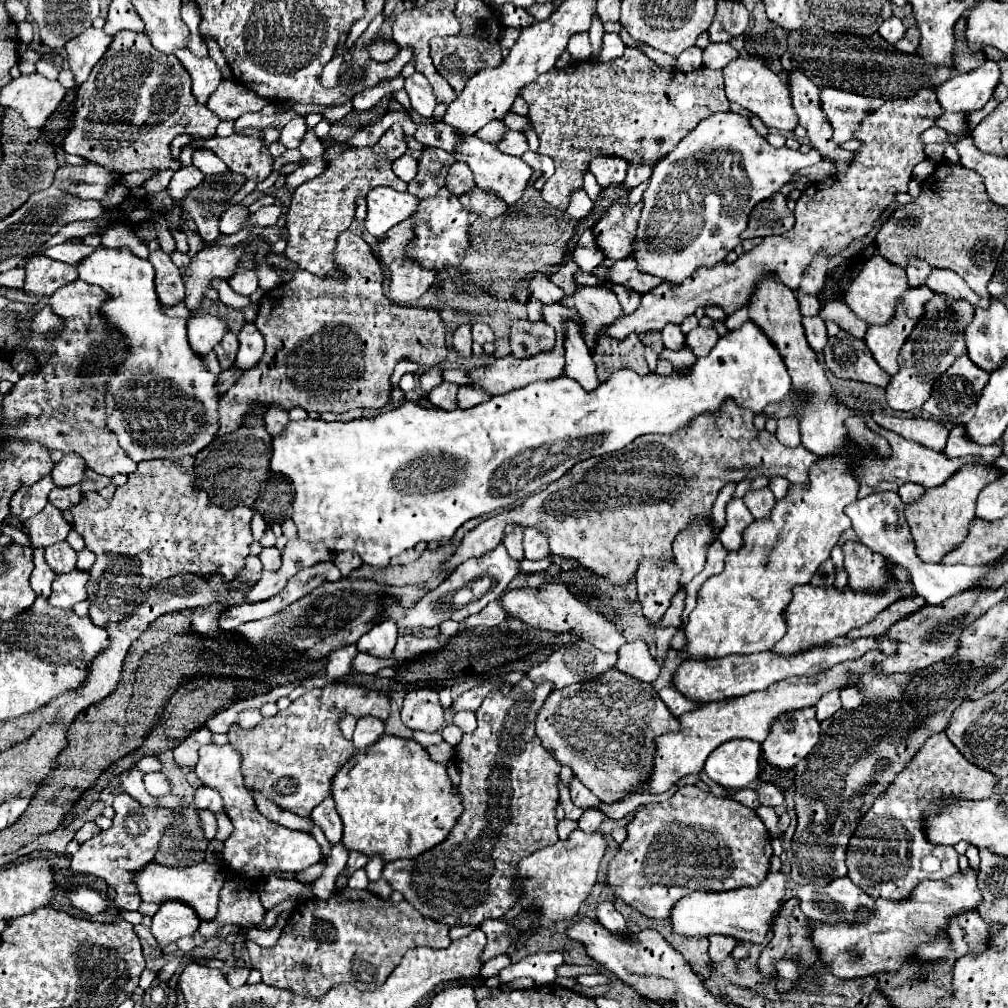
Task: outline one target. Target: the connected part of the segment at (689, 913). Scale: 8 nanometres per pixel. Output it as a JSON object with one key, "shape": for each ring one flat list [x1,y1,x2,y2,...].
{"shape":[[783,871,771,873,763,883,755,887,743,887,723,893,701,893,695,891,689,897,683,897,671,911,673,929,685,937,709,937,709,935,727,935,743,943,763,943,769,933,783,901,787,899,787,877]]}

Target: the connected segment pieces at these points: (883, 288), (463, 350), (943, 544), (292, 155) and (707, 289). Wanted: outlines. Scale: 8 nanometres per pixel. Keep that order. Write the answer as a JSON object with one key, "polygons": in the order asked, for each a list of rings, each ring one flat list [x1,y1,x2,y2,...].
{"polygons":[[[873,255,865,263,865,267,861,269,861,273,851,281,847,293,843,295,843,301,849,305,849,309,857,317,861,317,863,321,867,321,869,325,887,325,887,321,891,321,891,317,895,315,897,301,903,297,903,293,907,289,909,289,909,283,907,283,905,269,889,263,881,255]],[[461,325,453,335,453,349,457,351,457,355,471,357,471,343,471,325]],[[967,465,961,467,951,479,947,479,937,489,927,489,925,495,917,501,905,507,907,523,915,541,915,553,925,563,939,563,949,551,957,549,963,539,969,533,971,521,975,521,975,501,979,491,989,485,991,481,997,481,999,469,987,469,979,465]],[[287,149,282,156,274,160,272,172,278,171,285,163,295,163,303,159,297,149]],[[921,89,917,95,907,99,885,101,879,109,871,111,853,133,853,139,861,141,861,147,855,151,855,161,851,161,851,165,847,165,845,169,835,171,831,179,807,185,807,189,797,199,795,217,787,209,787,199,781,193,775,193,775,197,759,203,751,211,749,225,741,233,741,239,765,237,761,245,757,245,749,253,743,253,735,263,721,261,711,269,695,269,679,287,669,289,667,283,661,283,659,287,643,295,641,307,635,313,619,317,611,325,605,325,601,331,597,331,595,341,599,341,601,335,623,339,631,333,641,335,663,331,667,323,679,325,685,317,693,315,697,307,715,305,731,315,737,309,749,305,751,293,765,273,775,275,785,287,795,291,815,255,825,253,827,257,833,257,847,249,849,243,865,237,879,221,881,213,895,201,895,195,907,193,907,183,913,177,913,167,927,159,921,133,935,125,935,117,941,111,943,109,933,89]]]}

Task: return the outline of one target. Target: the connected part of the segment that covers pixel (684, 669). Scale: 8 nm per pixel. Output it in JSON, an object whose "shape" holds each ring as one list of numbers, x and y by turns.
{"shape":[[837,637,831,641,831,645,821,645,819,649,807,649,807,653,797,653,795,657,783,657,771,651,763,653,753,653,753,655,731,655,723,659,707,659,707,661,683,661,673,677,675,689,681,691,685,697,697,701,697,703,713,703,729,697,739,697,747,695,753,691,763,691,771,683,783,681,793,675,815,675,831,669,837,663,843,661,853,661,863,657,867,651,881,651,885,655,895,655,897,653,897,641,891,637,863,637,863,639,847,639,847,637]]}

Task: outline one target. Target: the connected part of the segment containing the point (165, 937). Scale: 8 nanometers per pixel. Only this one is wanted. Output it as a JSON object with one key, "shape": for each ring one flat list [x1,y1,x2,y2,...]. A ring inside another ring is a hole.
{"shape":[[167,901,153,915,151,935,157,939,159,947,167,947,181,937,191,937,199,927,197,913,179,901]]}

